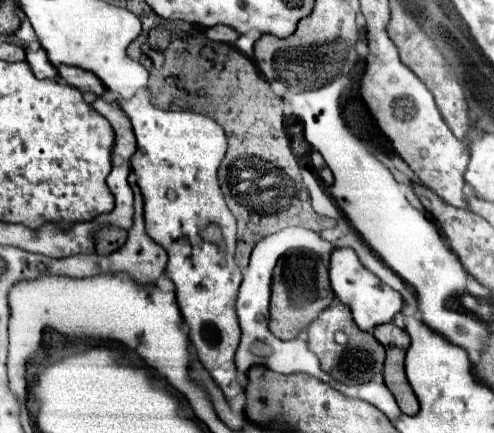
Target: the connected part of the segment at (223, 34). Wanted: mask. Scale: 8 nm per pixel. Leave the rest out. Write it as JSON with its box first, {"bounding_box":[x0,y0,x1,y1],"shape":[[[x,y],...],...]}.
{"bounding_box":[206,26,240,44],"shape":[[[212,26],[212,28],[206,28],[206,36],[210,40],[226,42],[226,44],[234,44],[240,38],[240,34],[234,28],[230,28],[230,26]]]}

